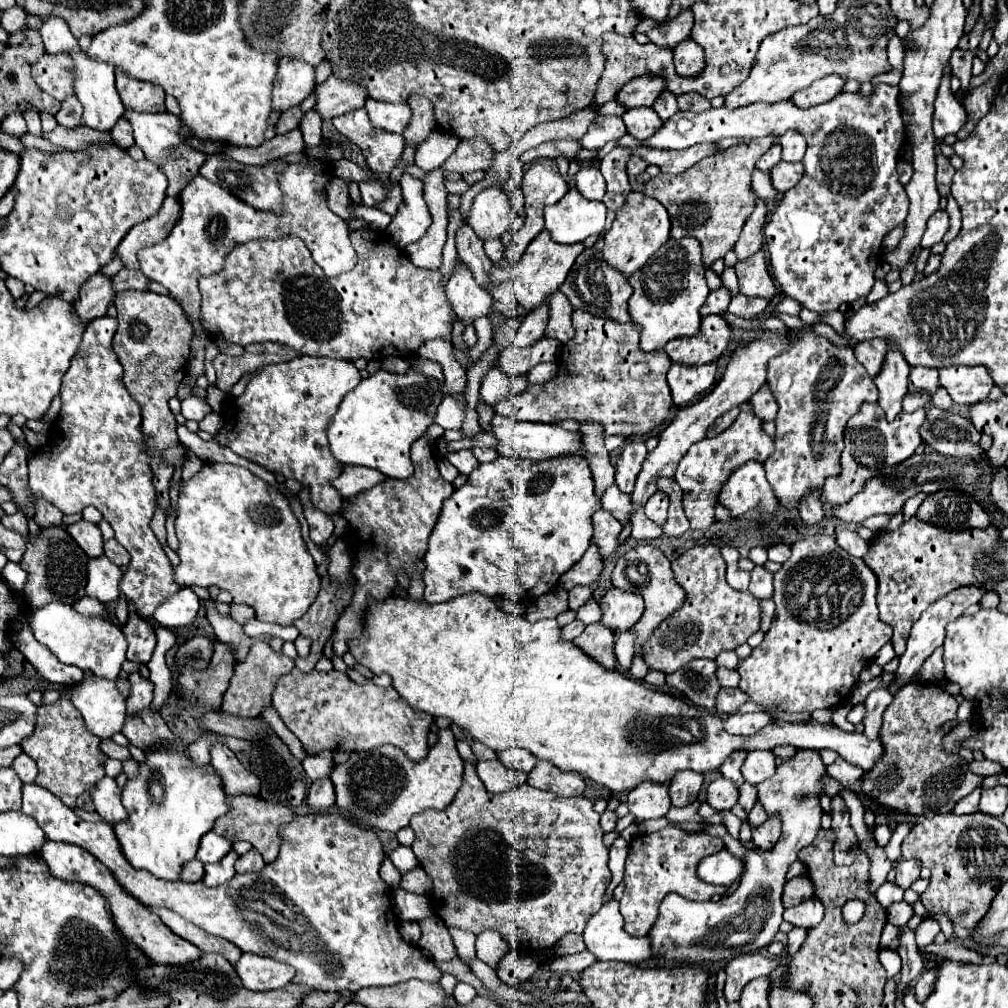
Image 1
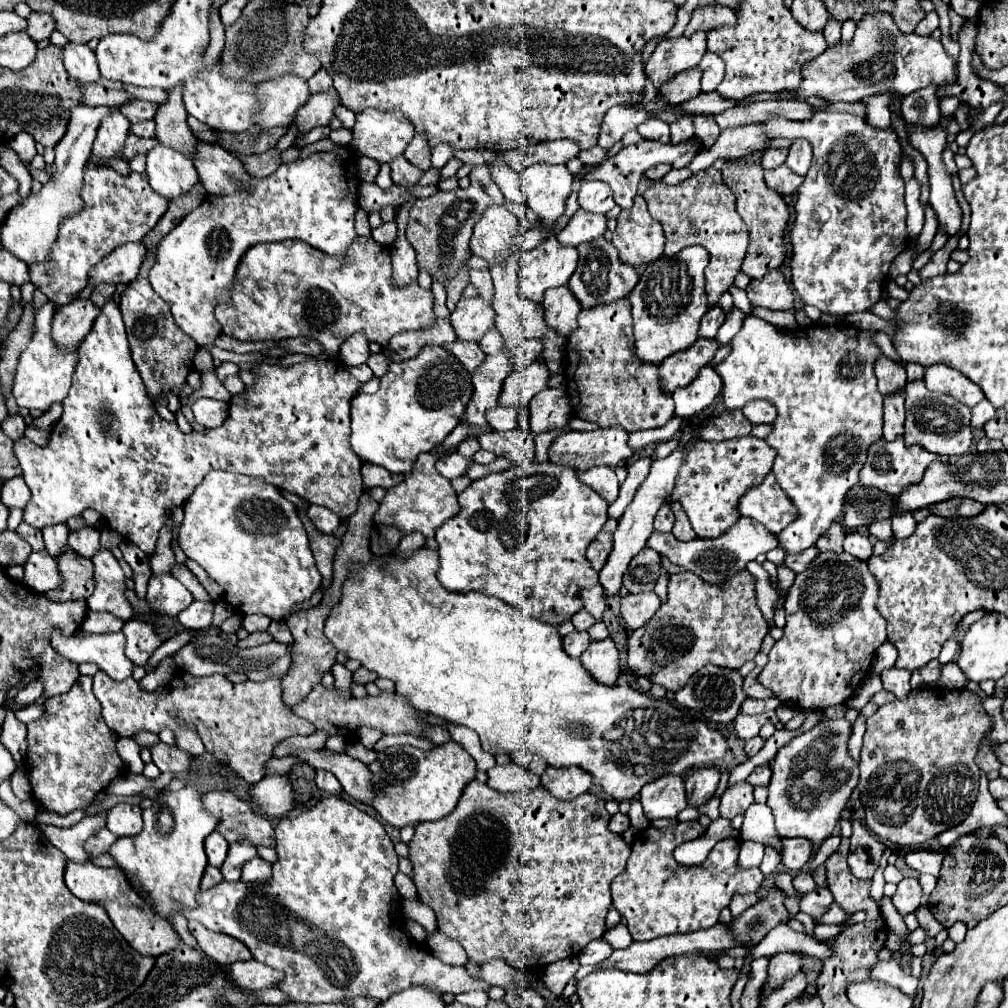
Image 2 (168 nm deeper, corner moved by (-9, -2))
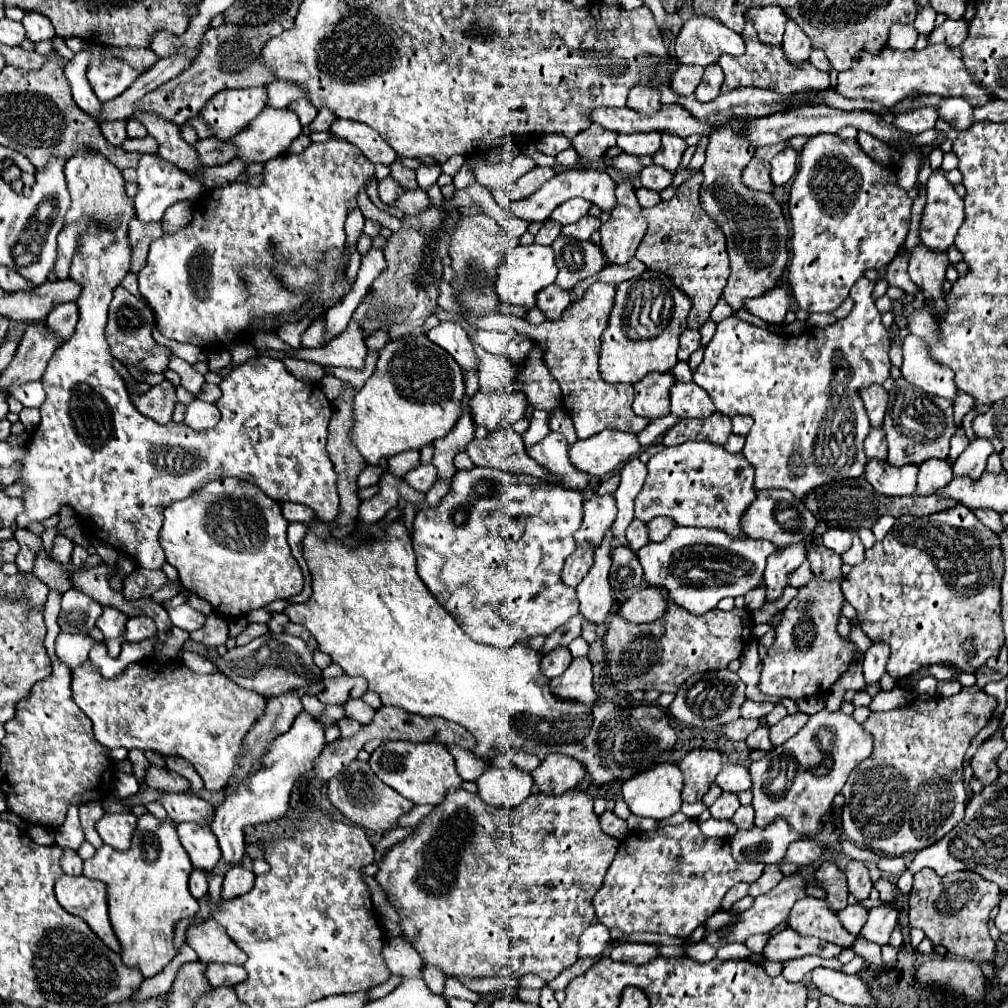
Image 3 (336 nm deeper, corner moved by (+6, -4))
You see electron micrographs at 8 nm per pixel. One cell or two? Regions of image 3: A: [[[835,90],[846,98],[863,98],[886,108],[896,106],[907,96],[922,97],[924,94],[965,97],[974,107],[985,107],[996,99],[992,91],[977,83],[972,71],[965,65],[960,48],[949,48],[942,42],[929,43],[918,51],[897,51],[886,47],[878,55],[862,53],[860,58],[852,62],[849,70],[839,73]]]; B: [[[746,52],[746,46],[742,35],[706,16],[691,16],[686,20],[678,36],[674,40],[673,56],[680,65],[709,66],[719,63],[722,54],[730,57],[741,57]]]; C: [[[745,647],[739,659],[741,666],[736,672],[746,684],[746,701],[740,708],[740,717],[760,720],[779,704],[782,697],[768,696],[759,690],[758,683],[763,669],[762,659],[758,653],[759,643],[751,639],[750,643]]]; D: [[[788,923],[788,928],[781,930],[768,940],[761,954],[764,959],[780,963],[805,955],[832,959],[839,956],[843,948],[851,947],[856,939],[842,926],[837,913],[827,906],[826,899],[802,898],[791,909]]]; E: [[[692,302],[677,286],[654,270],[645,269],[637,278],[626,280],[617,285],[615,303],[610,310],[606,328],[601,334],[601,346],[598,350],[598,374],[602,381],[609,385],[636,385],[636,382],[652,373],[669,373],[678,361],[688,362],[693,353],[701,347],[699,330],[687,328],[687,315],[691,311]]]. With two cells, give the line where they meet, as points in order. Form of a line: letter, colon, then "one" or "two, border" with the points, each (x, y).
A: one
B: one
C: two, border (746, 699), (755, 701), (769, 700), (775, 705)
D: two, border (788, 927), (802, 935), (820, 937), (843, 947)
E: two, border (687, 328), (679, 336), (676, 352), (677, 361)

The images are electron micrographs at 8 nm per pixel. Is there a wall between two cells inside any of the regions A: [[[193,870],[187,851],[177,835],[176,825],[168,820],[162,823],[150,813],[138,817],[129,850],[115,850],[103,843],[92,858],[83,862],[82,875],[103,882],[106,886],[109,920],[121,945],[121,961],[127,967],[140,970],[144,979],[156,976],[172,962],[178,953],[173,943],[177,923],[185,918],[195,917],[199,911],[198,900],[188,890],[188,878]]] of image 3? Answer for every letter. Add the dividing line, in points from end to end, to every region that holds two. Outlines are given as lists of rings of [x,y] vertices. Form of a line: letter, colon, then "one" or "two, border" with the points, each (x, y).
A: one

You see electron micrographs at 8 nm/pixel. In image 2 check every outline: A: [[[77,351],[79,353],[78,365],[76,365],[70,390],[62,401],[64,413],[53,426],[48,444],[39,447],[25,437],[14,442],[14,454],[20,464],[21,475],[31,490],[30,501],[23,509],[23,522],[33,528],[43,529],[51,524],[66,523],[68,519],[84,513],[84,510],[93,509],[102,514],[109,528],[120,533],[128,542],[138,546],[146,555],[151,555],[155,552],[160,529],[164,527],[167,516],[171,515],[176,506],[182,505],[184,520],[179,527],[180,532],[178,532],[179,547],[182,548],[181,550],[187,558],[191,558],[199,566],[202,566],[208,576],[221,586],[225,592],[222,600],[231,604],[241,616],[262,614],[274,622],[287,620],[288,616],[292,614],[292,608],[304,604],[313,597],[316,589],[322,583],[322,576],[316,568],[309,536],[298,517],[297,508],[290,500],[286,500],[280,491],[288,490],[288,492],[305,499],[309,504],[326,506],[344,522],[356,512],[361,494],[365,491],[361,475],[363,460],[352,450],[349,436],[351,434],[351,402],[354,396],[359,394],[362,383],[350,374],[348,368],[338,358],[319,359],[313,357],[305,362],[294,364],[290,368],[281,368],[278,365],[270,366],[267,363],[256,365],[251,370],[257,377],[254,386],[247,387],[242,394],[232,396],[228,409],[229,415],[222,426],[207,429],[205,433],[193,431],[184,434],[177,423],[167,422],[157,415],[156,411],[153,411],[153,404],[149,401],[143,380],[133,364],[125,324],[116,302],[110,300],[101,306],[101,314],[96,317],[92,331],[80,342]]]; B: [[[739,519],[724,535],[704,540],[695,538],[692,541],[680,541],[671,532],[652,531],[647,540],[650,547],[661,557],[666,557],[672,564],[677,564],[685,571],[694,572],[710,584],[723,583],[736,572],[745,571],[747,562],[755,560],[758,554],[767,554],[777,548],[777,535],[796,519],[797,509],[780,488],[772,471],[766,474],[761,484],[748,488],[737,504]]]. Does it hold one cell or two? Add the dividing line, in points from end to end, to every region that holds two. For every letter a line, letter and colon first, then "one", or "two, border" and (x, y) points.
A: two, border (280, 490), (259, 476), (223, 469), (213, 469), (199, 482), (183, 505)
B: two, border (739, 517), (746, 516), (751, 518), (776, 535)

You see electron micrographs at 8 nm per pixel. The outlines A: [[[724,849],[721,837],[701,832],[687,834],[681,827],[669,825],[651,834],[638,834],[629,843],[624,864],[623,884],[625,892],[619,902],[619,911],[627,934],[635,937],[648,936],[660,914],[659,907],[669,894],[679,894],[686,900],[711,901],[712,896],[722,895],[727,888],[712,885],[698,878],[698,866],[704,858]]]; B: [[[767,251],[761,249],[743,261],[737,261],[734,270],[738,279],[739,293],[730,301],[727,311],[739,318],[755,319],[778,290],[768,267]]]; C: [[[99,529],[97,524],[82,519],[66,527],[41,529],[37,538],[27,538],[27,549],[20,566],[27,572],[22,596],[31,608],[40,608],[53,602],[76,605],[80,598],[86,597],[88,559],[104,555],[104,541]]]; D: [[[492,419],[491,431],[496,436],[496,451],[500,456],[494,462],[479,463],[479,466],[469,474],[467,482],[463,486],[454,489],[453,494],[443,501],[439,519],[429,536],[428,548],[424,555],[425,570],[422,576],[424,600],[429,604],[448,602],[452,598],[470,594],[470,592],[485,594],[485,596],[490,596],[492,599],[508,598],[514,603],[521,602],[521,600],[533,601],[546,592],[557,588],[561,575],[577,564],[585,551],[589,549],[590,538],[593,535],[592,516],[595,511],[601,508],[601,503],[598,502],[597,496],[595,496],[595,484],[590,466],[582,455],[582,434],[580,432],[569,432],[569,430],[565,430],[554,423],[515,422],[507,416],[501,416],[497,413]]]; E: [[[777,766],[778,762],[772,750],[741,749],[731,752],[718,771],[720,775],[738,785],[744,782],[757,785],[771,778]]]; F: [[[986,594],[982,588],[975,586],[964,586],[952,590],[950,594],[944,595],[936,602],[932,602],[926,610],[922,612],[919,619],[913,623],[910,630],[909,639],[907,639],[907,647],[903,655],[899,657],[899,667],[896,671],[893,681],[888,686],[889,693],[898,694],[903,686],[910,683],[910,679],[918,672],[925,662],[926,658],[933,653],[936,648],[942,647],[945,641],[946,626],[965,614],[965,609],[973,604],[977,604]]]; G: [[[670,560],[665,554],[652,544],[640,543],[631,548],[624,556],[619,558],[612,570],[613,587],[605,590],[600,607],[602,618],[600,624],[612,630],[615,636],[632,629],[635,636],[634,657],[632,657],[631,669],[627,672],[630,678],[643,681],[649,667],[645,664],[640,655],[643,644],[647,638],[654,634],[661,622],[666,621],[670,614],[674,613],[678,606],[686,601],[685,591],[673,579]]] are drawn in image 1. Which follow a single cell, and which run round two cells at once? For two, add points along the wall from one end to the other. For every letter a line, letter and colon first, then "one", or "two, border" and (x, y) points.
A: one
B: two, border (740, 293), (761, 297), (768, 301)
C: two, border (65, 527), (65, 531), (88, 558)
D: two, border (500, 455), (531, 460), (547, 459), (563, 454), (581, 455)
E: two, border (748, 751), (740, 765), (740, 773), (745, 781)
F: one
G: two, border (613, 587), (637, 593), (642, 598), (643, 610), (632, 628)

